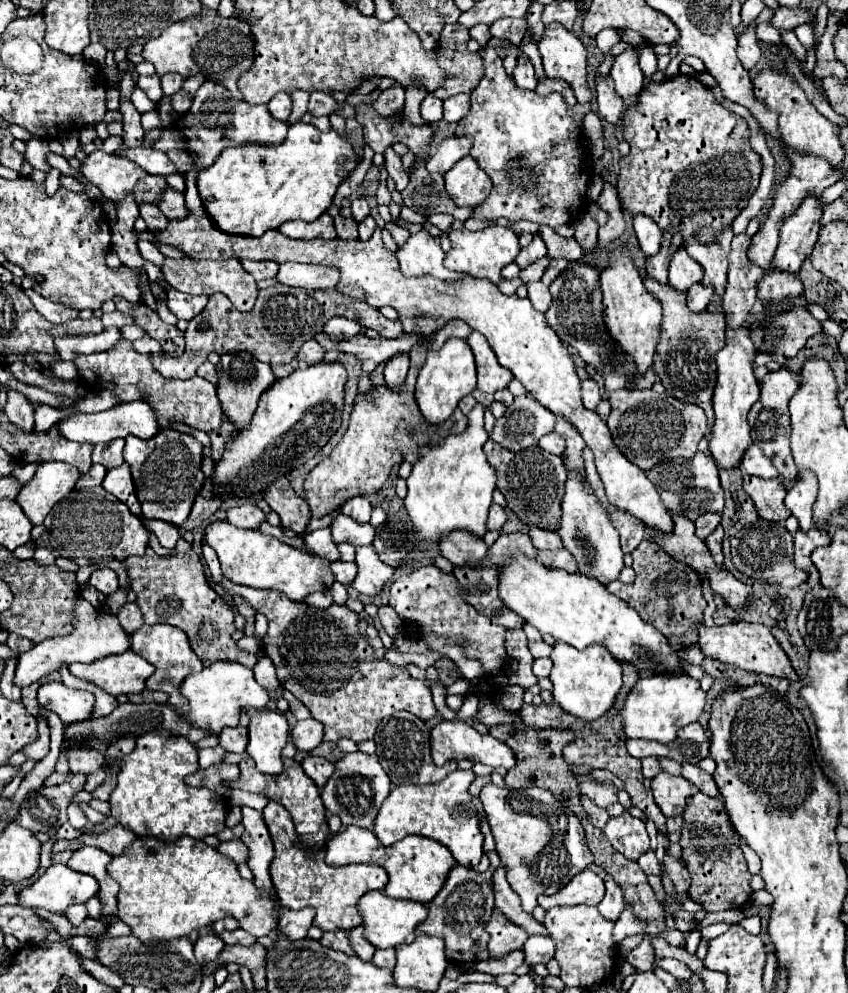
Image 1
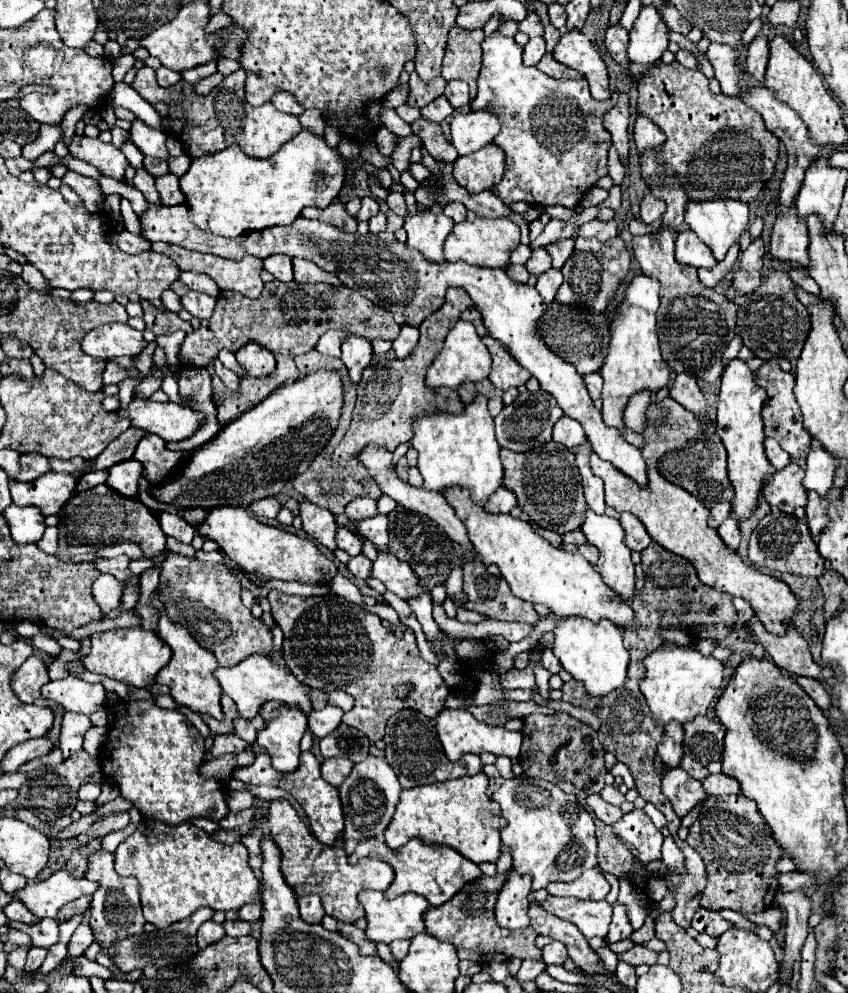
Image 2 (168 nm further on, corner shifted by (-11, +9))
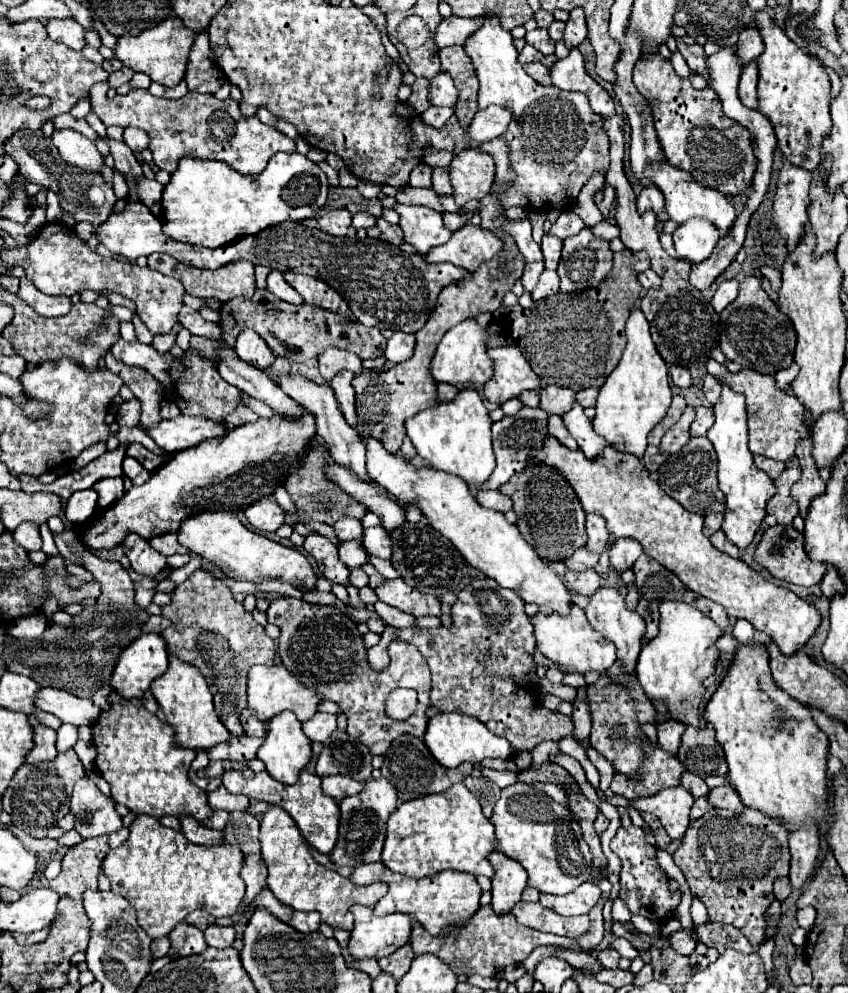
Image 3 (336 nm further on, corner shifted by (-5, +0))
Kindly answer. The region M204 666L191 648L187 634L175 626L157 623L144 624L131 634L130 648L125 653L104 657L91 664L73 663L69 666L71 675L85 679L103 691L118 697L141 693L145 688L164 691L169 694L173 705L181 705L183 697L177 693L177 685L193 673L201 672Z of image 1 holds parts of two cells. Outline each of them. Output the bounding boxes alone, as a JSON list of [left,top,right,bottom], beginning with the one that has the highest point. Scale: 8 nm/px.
[[130,623,204,705],[68,648,155,697]]

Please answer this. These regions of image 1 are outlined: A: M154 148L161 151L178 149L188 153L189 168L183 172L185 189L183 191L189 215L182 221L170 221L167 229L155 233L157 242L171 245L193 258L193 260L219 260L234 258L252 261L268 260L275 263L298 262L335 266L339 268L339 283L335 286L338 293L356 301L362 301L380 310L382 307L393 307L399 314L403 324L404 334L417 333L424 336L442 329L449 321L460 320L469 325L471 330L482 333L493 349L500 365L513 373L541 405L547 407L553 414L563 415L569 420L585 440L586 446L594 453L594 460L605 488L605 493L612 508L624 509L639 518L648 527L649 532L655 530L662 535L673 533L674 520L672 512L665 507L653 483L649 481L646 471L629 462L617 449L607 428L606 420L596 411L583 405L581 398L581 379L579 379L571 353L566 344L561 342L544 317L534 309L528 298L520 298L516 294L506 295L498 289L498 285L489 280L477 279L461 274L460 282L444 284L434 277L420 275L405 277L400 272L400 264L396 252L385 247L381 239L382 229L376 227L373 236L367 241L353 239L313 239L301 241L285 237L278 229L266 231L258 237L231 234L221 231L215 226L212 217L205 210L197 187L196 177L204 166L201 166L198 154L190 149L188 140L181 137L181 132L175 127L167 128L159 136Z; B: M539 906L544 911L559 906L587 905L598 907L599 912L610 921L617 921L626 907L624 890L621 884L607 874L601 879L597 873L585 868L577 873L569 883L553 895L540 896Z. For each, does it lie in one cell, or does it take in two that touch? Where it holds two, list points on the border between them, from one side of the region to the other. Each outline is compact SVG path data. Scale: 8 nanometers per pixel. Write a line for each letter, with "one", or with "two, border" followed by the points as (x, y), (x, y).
A: one
B: two, border (604, 879), (605, 889), (597, 906)

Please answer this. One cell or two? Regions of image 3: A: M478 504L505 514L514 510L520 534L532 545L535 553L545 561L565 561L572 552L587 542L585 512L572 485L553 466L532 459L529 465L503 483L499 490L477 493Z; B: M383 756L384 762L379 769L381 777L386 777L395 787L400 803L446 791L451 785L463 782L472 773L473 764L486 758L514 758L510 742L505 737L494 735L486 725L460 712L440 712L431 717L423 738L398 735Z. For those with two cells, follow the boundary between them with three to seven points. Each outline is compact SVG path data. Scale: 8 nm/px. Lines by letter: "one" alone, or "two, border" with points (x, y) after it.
A: two, border (498, 490), (510, 499), (513, 509)
B: two, border (423, 738), (423, 742), (429, 752), (443, 766), (455, 767), (465, 761), (472, 764)

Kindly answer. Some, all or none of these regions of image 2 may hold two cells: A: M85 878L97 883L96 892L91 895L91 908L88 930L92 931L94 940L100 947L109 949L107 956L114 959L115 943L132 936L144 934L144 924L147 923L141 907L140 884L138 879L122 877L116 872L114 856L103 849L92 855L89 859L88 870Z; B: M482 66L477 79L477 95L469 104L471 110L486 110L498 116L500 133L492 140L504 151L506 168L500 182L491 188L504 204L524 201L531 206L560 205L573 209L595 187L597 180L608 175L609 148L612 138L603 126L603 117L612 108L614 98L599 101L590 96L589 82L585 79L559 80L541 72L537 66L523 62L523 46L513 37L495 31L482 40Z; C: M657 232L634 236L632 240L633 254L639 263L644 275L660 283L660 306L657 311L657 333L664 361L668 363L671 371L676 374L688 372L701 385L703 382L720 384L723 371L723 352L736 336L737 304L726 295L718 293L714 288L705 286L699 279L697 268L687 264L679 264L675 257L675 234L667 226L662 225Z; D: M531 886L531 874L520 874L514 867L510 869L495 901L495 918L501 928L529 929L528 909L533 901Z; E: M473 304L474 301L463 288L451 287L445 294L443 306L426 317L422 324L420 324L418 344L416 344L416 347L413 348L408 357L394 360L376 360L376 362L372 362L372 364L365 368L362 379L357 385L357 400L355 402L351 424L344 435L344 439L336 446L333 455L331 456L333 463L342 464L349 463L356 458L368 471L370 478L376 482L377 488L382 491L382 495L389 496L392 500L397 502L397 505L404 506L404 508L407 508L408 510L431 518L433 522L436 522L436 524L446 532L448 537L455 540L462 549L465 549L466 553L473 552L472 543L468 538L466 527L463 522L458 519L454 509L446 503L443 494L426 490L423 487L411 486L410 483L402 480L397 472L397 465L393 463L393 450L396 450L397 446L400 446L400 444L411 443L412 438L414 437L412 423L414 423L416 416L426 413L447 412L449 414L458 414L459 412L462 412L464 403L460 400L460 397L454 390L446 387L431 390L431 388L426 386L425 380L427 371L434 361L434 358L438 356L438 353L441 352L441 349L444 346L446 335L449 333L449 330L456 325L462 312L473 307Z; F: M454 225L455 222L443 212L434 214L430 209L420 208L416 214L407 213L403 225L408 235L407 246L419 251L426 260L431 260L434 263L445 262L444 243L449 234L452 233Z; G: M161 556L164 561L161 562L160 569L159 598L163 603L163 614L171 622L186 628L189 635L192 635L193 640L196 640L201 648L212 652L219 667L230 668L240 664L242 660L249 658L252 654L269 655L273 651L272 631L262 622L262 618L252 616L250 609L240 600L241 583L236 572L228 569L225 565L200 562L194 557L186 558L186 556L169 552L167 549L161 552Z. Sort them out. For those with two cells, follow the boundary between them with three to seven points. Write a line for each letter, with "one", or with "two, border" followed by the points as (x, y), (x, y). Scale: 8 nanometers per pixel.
A: one
B: one
C: one
D: one
E: two, border (392, 451), (379, 444), (371, 443), (366, 445), (356, 455), (357, 458)
F: one
G: one

